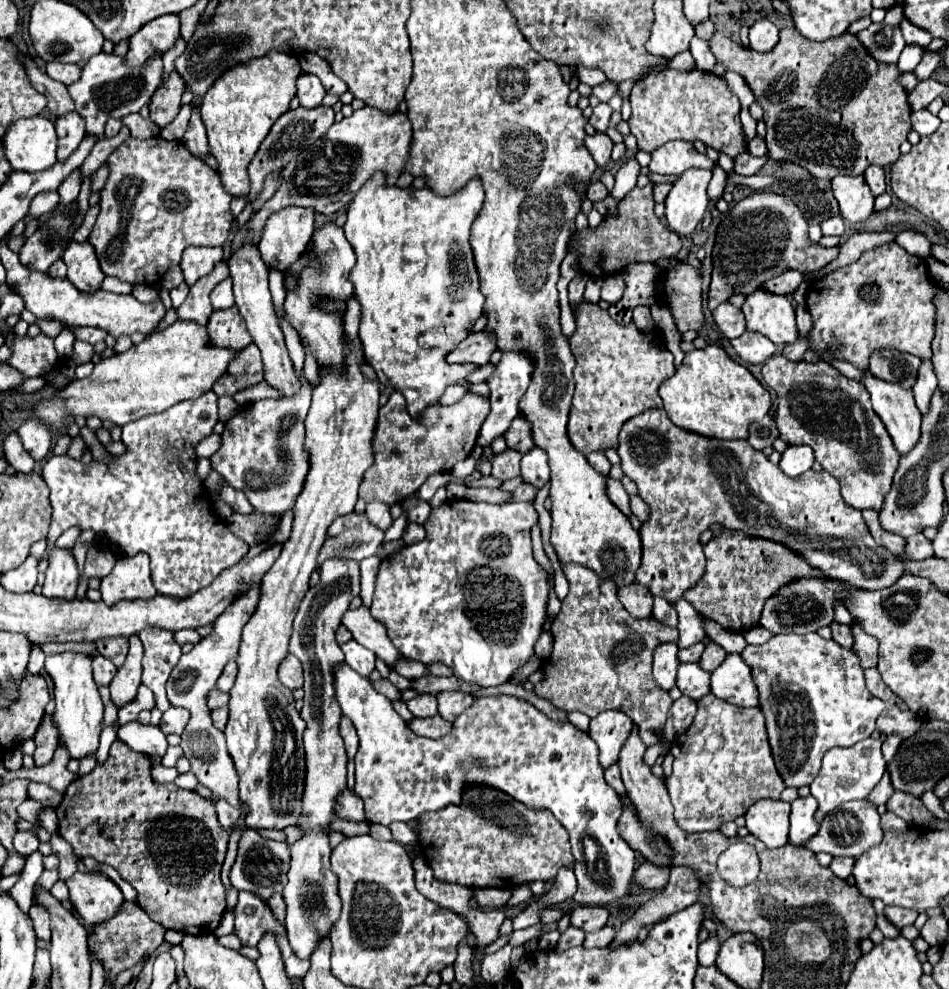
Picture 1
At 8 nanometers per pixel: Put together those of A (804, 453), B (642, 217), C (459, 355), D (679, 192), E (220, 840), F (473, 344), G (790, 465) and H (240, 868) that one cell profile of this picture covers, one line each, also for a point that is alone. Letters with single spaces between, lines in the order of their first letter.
A G
B
C F
D
E
H

